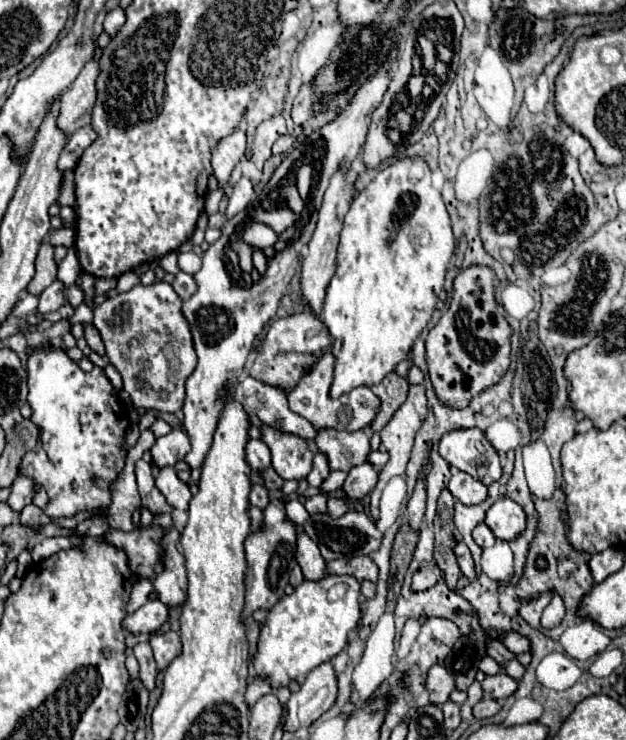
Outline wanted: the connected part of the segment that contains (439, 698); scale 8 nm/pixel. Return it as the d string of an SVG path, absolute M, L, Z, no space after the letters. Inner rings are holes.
M432 666L428 672L426 690L430 694L430 702L434 706L442 706L450 698L450 694L456 690L454 678L450 678L444 666Z

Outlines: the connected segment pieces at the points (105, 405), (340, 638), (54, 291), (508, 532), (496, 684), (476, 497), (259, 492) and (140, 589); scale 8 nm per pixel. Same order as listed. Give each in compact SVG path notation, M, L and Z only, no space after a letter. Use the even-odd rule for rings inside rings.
M38 346L28 356L28 404L32 406L32 422L40 430L40 442L54 468L46 468L44 476L36 476L36 458L22 458L22 472L34 478L50 496L44 512L50 518L74 516L80 510L100 508L106 512L110 504L110 484L124 468L124 432L128 426L128 414L118 398L112 394L112 386L102 374L102 368L84 372L76 362L68 358L62 346L50 346L48 350ZM92 478L98 478L92 482Z
M328 574L316 582L304 580L300 586L296 586L294 594L284 596L274 610L268 612L268 620L260 630L258 652L252 662L256 676L266 676L272 688L286 686L290 678L302 684L310 670L322 662L328 662L346 648L348 634L358 626L360 620L360 604L360 582L354 576ZM336 586L344 586L344 590L338 588L336 594Z
M54 280L42 294L40 294L40 306L38 312L52 312L58 310L64 304L64 284L60 280Z
M502 498L486 512L486 524L498 540L510 542L526 530L526 514L514 500Z
M508 674L486 676L482 682L484 694L492 700L506 700L516 692L516 688L518 688L518 682L514 678L510 678Z
M456 470L452 474L452 480L448 482L448 490L452 490L452 496L464 506L480 504L488 496L488 488L480 480L474 480L470 474Z
M254 484L254 486L252 486L252 490L250 490L250 504L252 504L252 506L258 506L260 510L266 510L266 506L268 506L266 492L268 492L268 490L266 490L264 486Z
M138 580L138 582L134 584L132 596L130 596L130 604L126 607L127 614L136 612L142 604L146 604L150 592L152 592L152 582L150 582L150 580Z

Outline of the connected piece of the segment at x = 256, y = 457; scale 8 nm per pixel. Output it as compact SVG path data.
M250 440L246 446L246 460L252 466L254 474L264 472L266 468L270 468L270 450L262 440Z

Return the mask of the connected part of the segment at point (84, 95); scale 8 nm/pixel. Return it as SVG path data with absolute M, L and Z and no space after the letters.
M96 58L88 60L78 78L62 94L62 106L58 116L58 126L72 134L74 130L88 126L92 120L92 110L96 102L96 80L100 74L100 62Z

